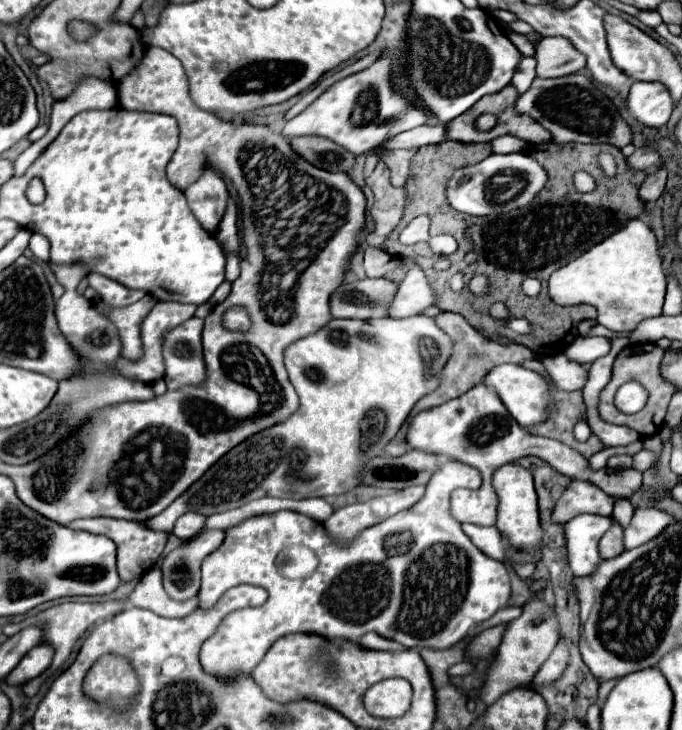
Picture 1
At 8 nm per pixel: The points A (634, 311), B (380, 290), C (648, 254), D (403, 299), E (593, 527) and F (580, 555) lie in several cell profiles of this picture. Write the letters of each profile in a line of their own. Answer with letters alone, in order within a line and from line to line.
A C
B
D
E F

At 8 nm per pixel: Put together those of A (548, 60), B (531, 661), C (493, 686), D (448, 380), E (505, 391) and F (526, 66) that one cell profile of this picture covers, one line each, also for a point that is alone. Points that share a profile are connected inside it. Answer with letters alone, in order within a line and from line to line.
A
B C
D
E
F

